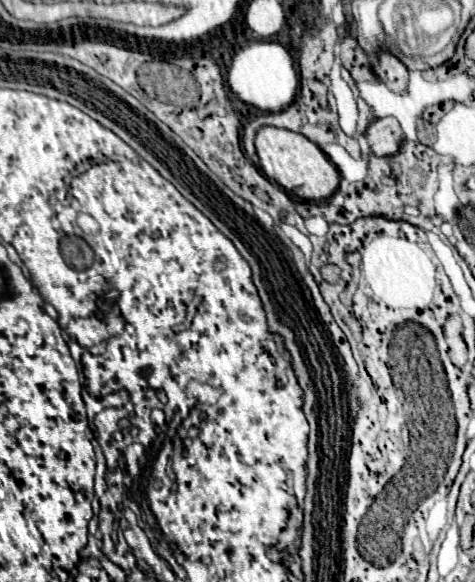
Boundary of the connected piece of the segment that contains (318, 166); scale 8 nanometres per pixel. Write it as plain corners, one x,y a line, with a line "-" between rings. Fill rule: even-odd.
262,127
256,133
256,153
259,159
258,167
264,171
264,175
302,199
310,201
328,199
338,189
340,183
338,169
316,143
312,143
308,137
300,133
278,127

